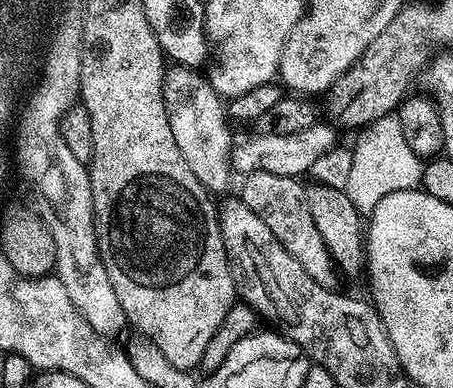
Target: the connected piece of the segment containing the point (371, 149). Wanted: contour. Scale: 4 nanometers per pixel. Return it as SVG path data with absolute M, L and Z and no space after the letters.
M396 114L379 117L360 132L357 144L352 144L351 178L347 180L344 191L356 205L358 211L371 213L383 197L389 193L411 191L421 187L421 175L425 172L425 163L407 145L403 137L403 125L399 125Z

